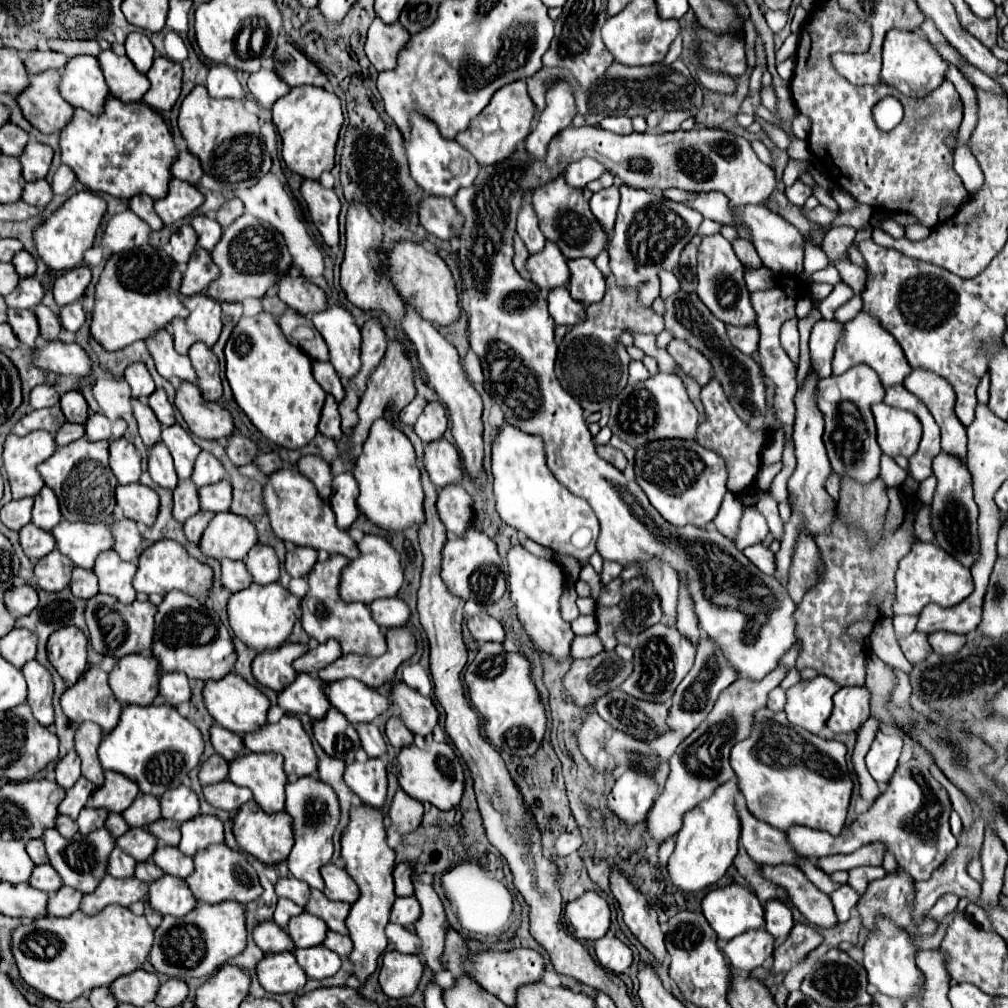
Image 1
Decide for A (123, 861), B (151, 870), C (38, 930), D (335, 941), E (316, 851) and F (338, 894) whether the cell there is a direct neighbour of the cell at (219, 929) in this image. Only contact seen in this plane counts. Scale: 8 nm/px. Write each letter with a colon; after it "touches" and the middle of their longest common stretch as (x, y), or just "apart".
A: apart
B: apart
C: touches (152, 943)
D: apart
E: apart
F: apart

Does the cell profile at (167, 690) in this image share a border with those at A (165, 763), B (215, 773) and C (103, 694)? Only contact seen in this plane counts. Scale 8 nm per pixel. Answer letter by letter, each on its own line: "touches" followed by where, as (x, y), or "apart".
A: touches (170, 704)
B: apart
C: apart

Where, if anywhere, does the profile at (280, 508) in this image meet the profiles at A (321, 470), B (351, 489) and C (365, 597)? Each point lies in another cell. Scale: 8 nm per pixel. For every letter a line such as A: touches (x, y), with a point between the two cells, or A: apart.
A: touches (313, 484)
B: touches (335, 517)
C: touches (360, 552)

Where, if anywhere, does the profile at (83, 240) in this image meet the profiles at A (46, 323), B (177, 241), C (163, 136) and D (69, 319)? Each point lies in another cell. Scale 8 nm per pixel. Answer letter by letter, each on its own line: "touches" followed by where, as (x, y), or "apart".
A: apart
B: apart
C: touches (94, 192)
D: apart

